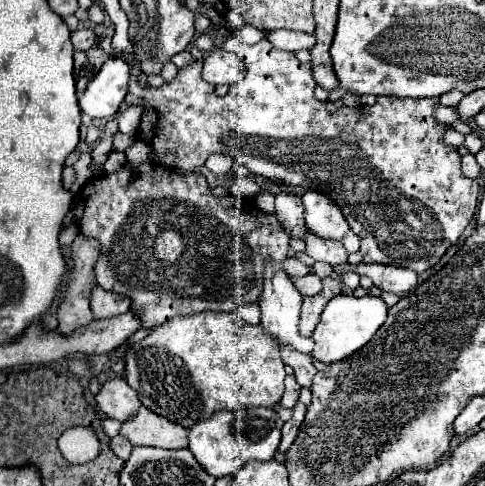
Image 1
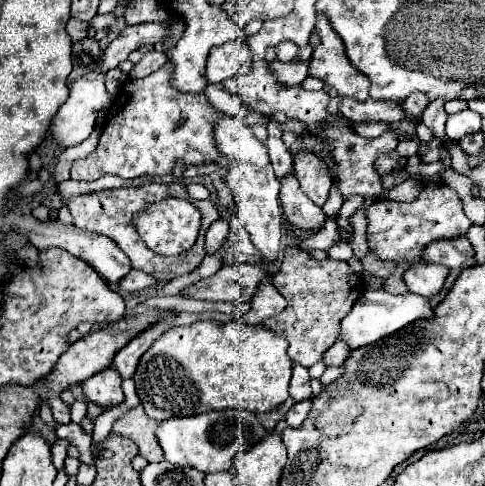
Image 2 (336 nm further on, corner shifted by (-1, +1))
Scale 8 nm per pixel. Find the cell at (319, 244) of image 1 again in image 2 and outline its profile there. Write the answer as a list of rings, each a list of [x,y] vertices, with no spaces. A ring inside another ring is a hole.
[[[293,175],[281,179],[279,199],[281,199],[283,213],[293,225],[301,229],[319,229],[325,223],[323,209],[311,203],[307,195],[303,195],[303,191],[299,189],[299,181]]]

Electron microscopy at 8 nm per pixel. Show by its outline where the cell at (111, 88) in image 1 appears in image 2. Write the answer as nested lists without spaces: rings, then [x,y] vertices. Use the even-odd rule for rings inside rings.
[[[85,77],[71,85],[69,99],[59,107],[51,119],[49,135],[61,147],[75,147],[83,143],[95,129],[97,111],[113,103],[103,81],[89,81]]]

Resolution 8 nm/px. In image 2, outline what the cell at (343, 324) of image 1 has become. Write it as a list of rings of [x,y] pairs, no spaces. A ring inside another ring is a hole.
[[[383,289],[379,291],[365,291],[359,297],[359,303],[355,303],[355,309],[351,309],[351,315],[343,319],[341,323],[341,339],[345,339],[353,349],[371,345],[383,337],[393,335],[395,331],[419,321],[419,319],[433,319],[433,307],[429,305],[429,299],[415,293],[403,293],[403,295],[391,295]]]

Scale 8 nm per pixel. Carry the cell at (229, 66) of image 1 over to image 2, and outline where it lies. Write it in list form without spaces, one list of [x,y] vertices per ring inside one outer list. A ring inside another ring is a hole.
[[[235,39],[211,49],[207,57],[207,79],[209,83],[221,83],[227,77],[247,73],[251,67],[249,45]]]

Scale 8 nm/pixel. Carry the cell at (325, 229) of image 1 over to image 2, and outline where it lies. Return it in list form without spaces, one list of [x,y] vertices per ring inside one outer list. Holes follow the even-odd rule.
[[[301,149],[293,155],[293,167],[295,177],[301,183],[301,191],[321,207],[327,201],[331,187],[331,173],[327,163],[319,155]]]

